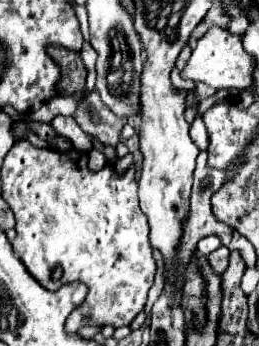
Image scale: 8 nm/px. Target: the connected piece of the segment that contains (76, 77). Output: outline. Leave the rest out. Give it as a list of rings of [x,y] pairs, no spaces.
[[[51,48],[49,54],[53,56],[53,60],[57,60],[57,64],[61,64],[63,76],[61,76],[61,84],[57,84],[59,94],[79,96],[85,90],[85,76],[87,76],[81,56],[77,52],[65,52],[63,48]]]

